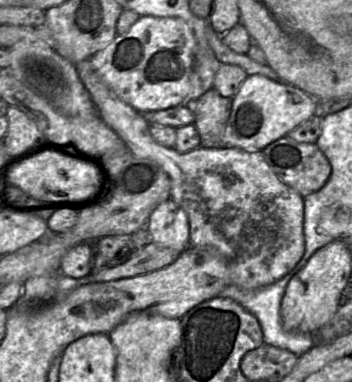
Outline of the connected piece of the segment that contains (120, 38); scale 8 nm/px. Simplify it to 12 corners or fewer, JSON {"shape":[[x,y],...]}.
{"shape":[[140,16],[89,60],[145,114],[188,101],[182,18]]}

